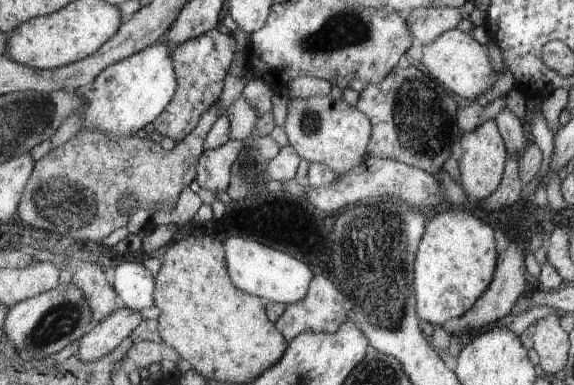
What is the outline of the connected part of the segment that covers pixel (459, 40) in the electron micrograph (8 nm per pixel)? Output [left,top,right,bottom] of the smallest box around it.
[421,29,492,100]

